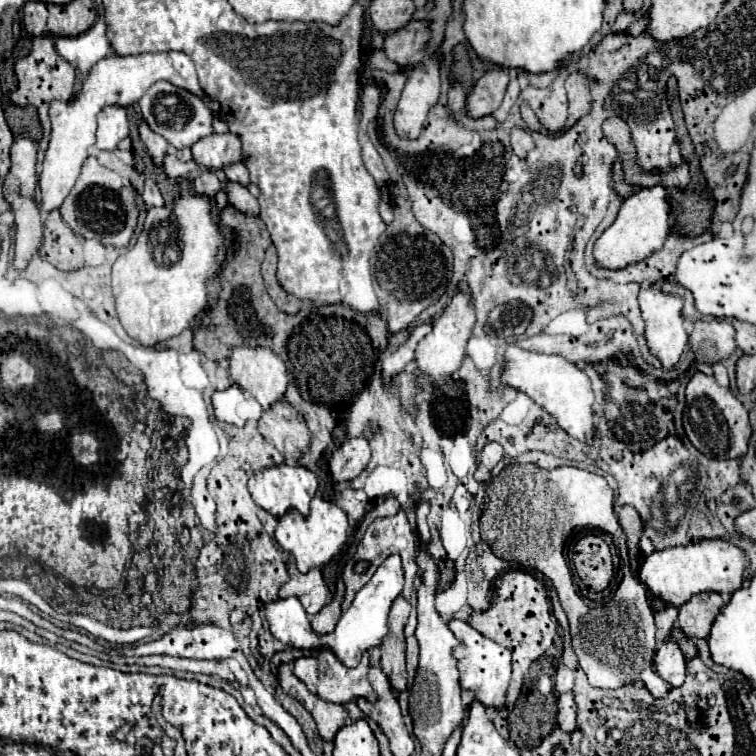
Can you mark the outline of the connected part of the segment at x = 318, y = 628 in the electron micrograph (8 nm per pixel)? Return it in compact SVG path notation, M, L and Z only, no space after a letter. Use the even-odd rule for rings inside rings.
M331 602L319 614L313 616L311 624L315 632L333 632L339 616L341 616L341 602Z

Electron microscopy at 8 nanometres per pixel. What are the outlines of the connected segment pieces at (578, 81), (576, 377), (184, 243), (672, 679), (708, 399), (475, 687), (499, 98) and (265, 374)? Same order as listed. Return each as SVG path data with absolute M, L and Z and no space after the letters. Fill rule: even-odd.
M573 70L565 80L565 90L569 96L569 120L565 128L569 128L591 108L592 98L587 76L581 70Z
M509 344L505 350L505 364L503 364L503 382L513 386L515 390L525 392L531 396L541 408L545 408L559 426L573 438L581 442L589 442L595 436L595 414L591 410L593 392L589 376L579 370L573 362L565 360L563 356L547 356L523 350L515 344Z
M181 196L181 198L173 204L173 208L167 208L167 206L165 206L165 208L149 208L149 210L147 210L145 228L143 228L143 232L139 234L135 246L133 246L131 250L127 250L123 256L119 256L117 262L113 264L113 294L115 294L115 298L117 298L117 314L119 314L119 320L121 320L123 328L127 330L127 334L129 334L133 340L137 340L141 346L155 346L155 344L161 344L161 342L165 342L165 340L171 340L171 338L179 336L179 334L189 326L189 322L205 308L205 304L207 304L207 284L205 284L205 282L207 282L207 278L211 278L211 276L215 276L215 274L219 272L221 262L225 262L225 258L227 258L227 254L229 254L229 244L233 242L233 234L227 234L227 232L223 232L223 230L217 226L213 208L215 208L215 202L211 202L211 200L205 198L205 196Z
M667 640L653 658L657 674L669 684L669 686L681 686L685 682L685 658L679 650L679 646L671 640Z
M697 372L687 384L687 406L683 412L683 428L691 444L707 458L729 460L743 458L747 454L747 444L751 438L751 426L745 406L735 398L729 388L715 382L713 376Z
M451 620L449 630L463 644L463 648L459 648L459 652L453 652L453 656L457 658L459 674L461 674L461 678L459 678L461 688L473 690L481 704L501 708L505 704L505 692L509 686L509 678L511 678L511 652L507 648L495 644L493 640L485 638L481 632L477 632L463 620Z
M493 68L485 72L477 80L475 90L467 98L469 116L479 118L479 116L493 114L501 106L507 86L509 86L509 72L505 68Z
M237 346L237 348L233 348L231 358L229 358L229 378L231 378L231 382L235 382L243 390L247 390L265 410L273 402L283 398L285 388L289 384L285 362L271 348L265 348L265 346Z

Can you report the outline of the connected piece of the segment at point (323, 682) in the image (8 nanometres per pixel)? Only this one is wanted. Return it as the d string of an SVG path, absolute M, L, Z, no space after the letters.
M321 650L317 656L301 656L293 662L293 672L295 676L307 684L309 692L321 696L327 702L335 702L335 704L347 704L353 698L367 698L371 702L377 700L369 680L367 680L367 670L369 670L369 656L367 652L363 654L361 662L357 668L343 668L343 664L339 664L339 660L335 658L335 654L331 650Z

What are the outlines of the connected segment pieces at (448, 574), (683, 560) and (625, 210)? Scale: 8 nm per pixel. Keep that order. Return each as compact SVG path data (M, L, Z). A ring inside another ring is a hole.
M443 558L439 564L439 582L437 582L437 592L443 592L449 588L449 584L453 582L455 578L455 568L453 568L453 562L449 558Z
M715 538L715 540L699 540L687 546L673 546L661 552L653 552L639 572L639 580L665 602L673 606L683 606L693 594L701 592L719 592L733 594L743 586L743 576L747 568L747 556L735 544Z
M665 186L641 188L637 194L625 198L619 208L617 220L595 242L593 256L599 262L599 266L617 270L657 252L665 244L669 234L669 214L671 214L671 198L667 196Z

